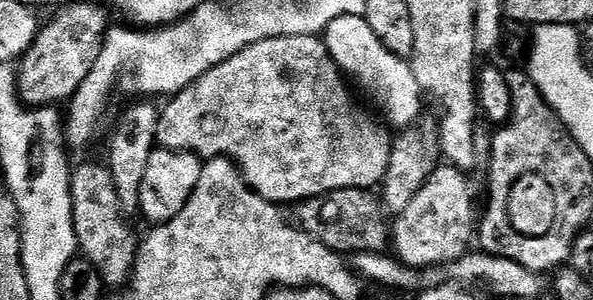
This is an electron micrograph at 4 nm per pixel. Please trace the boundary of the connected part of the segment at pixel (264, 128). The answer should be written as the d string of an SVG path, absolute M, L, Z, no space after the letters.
M319 36L312 37L270 37L268 39L256 38L251 44L229 61L206 73L204 77L198 78L188 88L173 95L168 105L163 105L158 130L156 131L156 142L161 148L169 148L175 152L195 152L205 161L217 158L231 158L236 161L236 167L247 181L253 192L269 200L271 204L281 206L292 206L302 200L309 200L315 196L327 196L329 192L346 190L347 188L375 189L383 185L384 176L388 173L390 160L392 158L392 145L394 143L393 133L388 133L370 113L364 108L356 105L352 92L348 89L349 81L336 65L334 58L328 53L325 41Z

